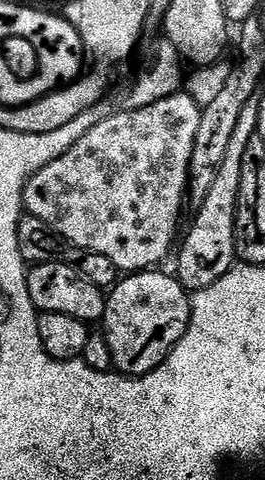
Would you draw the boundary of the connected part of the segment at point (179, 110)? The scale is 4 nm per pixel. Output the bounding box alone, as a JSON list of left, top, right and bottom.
[22,93,202,273]

